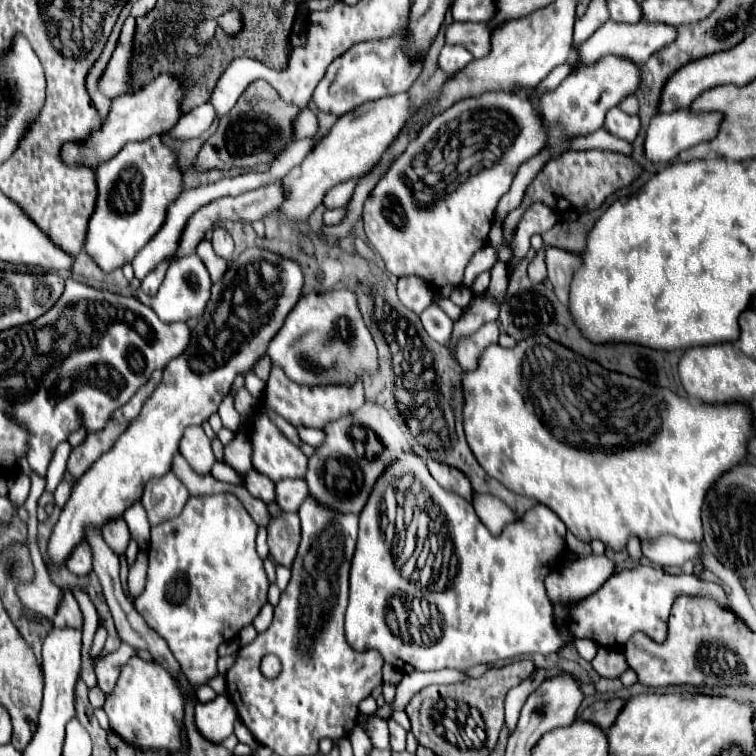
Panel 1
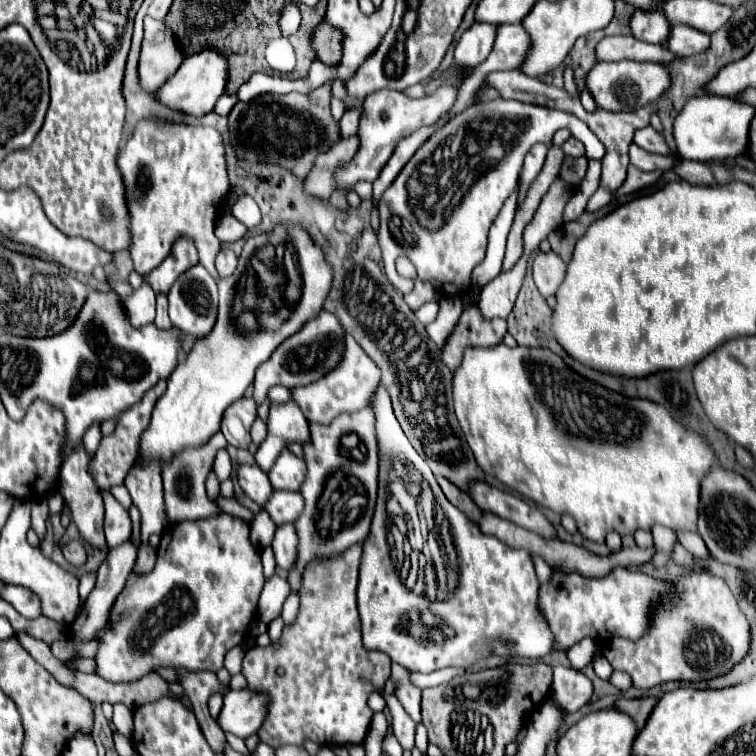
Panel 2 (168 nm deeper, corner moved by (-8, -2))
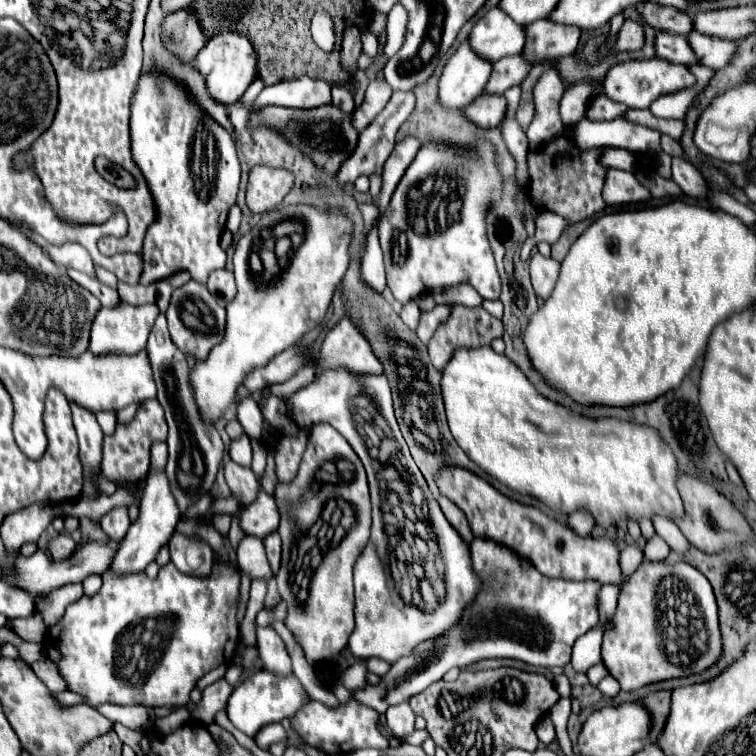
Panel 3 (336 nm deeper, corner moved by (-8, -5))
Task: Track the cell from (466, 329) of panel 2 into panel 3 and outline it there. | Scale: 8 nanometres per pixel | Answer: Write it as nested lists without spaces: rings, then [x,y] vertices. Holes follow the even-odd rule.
[[[453,306],[453,312],[445,324],[441,324],[435,332],[435,336],[429,342],[429,356],[435,368],[443,370],[447,362],[451,360],[451,354],[457,348],[479,348],[479,346],[489,346],[493,338],[503,336],[503,322],[499,318],[493,318],[489,312],[485,312],[481,306],[479,308],[467,308],[467,306]]]

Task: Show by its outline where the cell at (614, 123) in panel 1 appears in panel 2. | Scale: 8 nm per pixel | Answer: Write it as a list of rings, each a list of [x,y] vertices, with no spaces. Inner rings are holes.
[[[643,127],[643,129],[639,129],[639,131],[635,133],[635,143],[637,143],[641,149],[651,151],[651,153],[657,153],[657,155],[679,157],[677,153],[673,153],[673,151],[667,147],[663,135],[659,135],[653,127]]]

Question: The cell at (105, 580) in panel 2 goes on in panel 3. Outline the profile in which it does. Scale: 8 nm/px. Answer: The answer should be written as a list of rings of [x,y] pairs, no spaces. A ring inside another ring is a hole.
[[[151,472],[147,476],[143,500],[141,500],[141,506],[139,506],[139,518],[129,526],[127,536],[119,542],[119,548],[117,548],[117,552],[113,556],[113,562],[111,562],[111,570],[115,574],[143,572],[145,566],[155,560],[157,550],[163,544],[169,542],[179,516],[181,514],[179,514],[179,508],[175,508],[175,498],[171,496],[165,472]]]

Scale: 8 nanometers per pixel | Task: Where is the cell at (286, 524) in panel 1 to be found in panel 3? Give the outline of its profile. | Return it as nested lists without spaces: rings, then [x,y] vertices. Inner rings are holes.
[[[273,532],[263,542],[265,542],[265,550],[267,550],[267,558],[269,558],[271,570],[275,574],[279,570],[279,562],[281,562],[281,536],[277,532]]]

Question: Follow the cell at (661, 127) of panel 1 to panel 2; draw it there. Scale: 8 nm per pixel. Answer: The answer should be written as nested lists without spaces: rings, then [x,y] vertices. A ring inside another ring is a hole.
[[[697,95],[691,97],[683,111],[675,119],[675,141],[677,151],[683,159],[691,161],[723,161],[747,157],[749,145],[749,123],[755,115],[755,107],[737,99],[737,95]]]

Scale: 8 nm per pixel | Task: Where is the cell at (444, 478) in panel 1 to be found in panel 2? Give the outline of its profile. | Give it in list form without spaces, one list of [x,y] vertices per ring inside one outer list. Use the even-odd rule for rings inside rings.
[[[437,477],[437,483],[439,483],[441,491],[445,493],[445,497],[447,497],[453,505],[457,505],[457,509],[461,509],[471,521],[479,521],[481,511],[479,511],[479,507],[471,501],[471,497],[469,497],[465,491],[457,489],[457,487],[455,487],[453,483],[449,483],[445,477]]]

